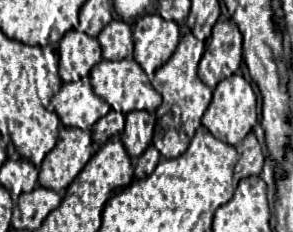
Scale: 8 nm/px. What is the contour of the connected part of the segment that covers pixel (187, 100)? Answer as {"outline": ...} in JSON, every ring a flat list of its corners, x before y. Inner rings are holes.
{"outline":[[186,33,174,55,156,71,152,79,152,87,162,95,162,105,156,111,156,127,154,127,154,147,164,157,178,157,186,151,188,143,192,141,196,129,200,127,200,119,206,111,206,107,212,101,212,89,206,87,198,79,198,61,205,50,205,44,198,41,192,33]]}

